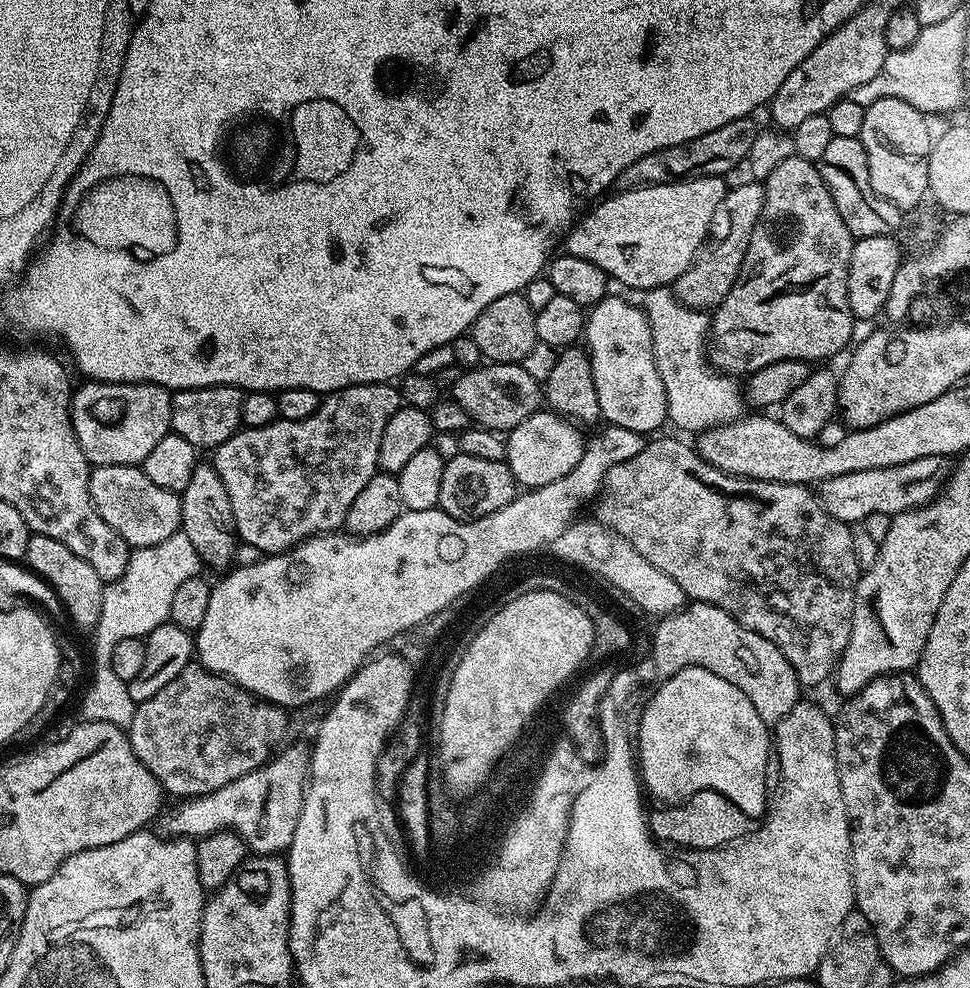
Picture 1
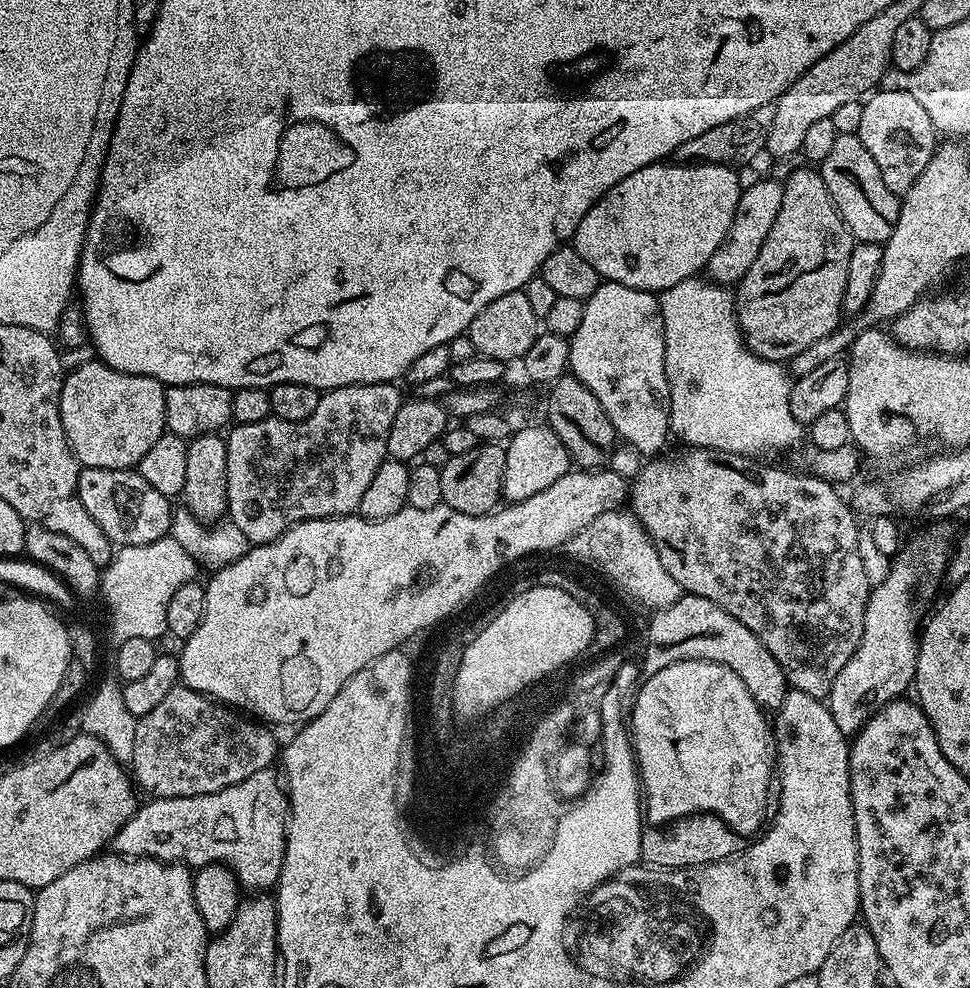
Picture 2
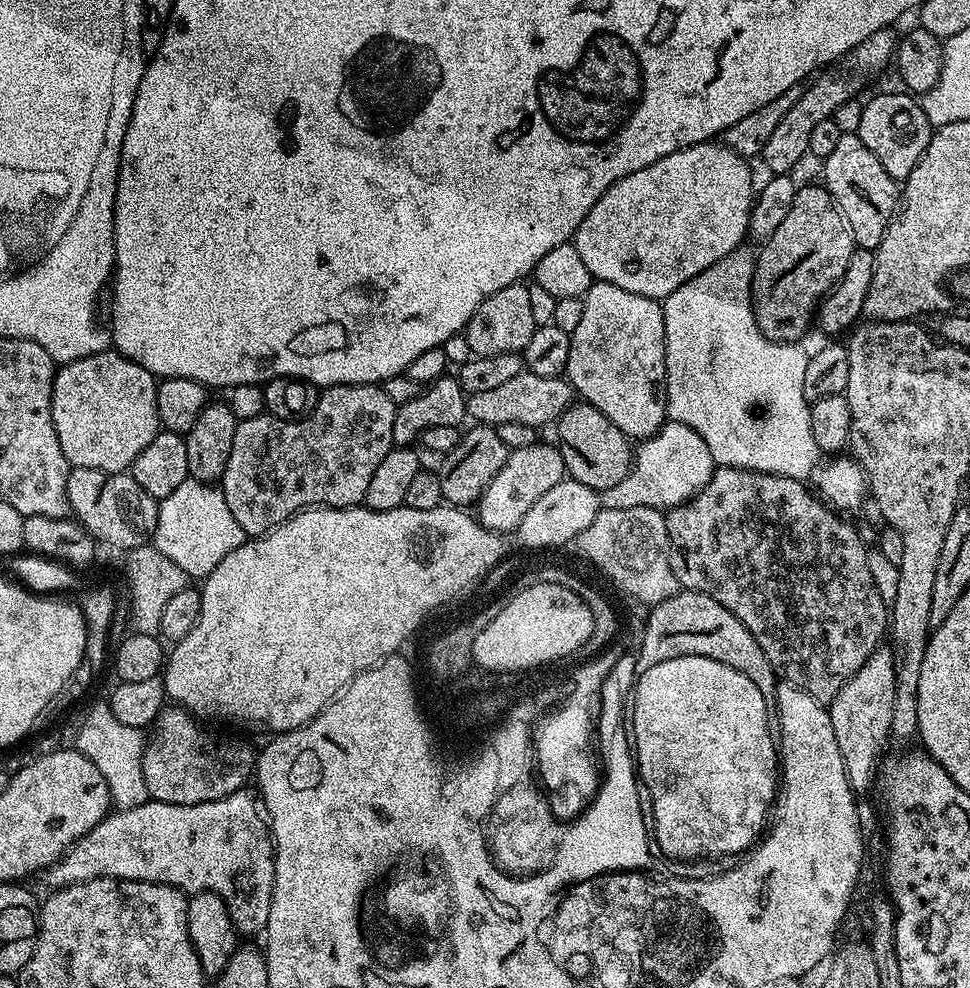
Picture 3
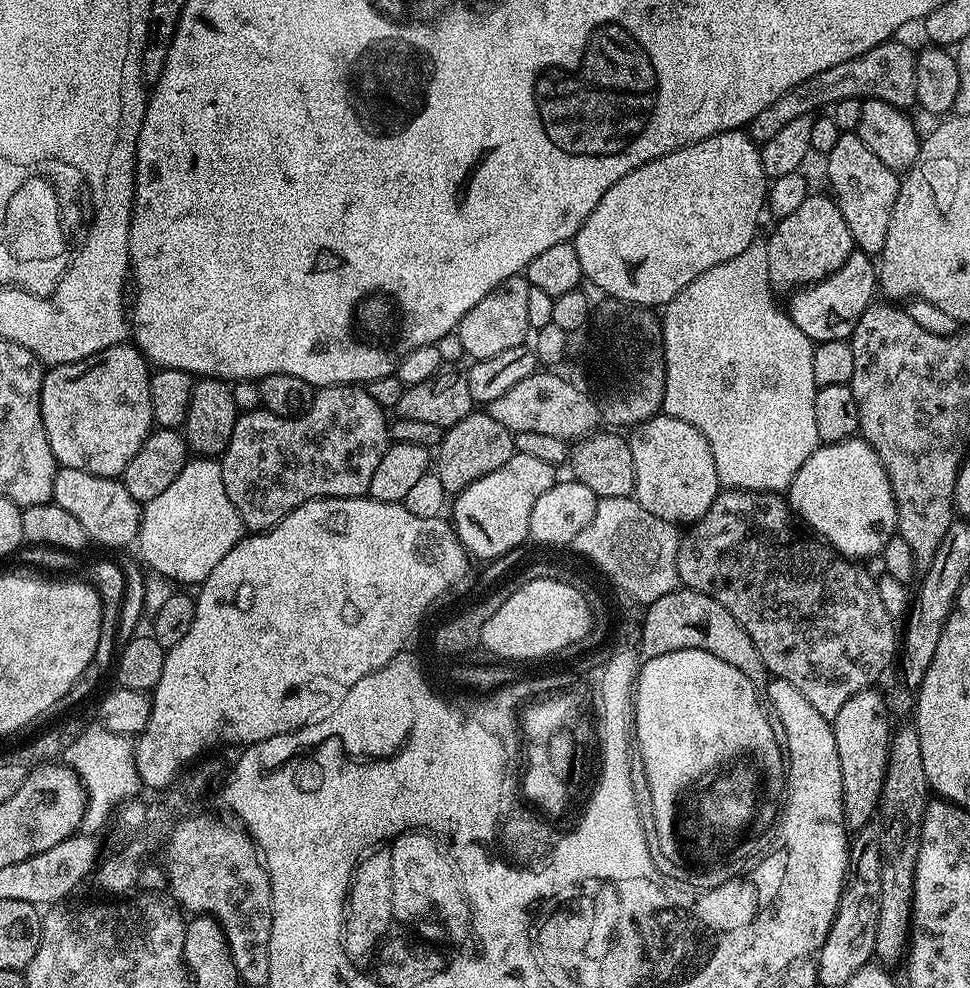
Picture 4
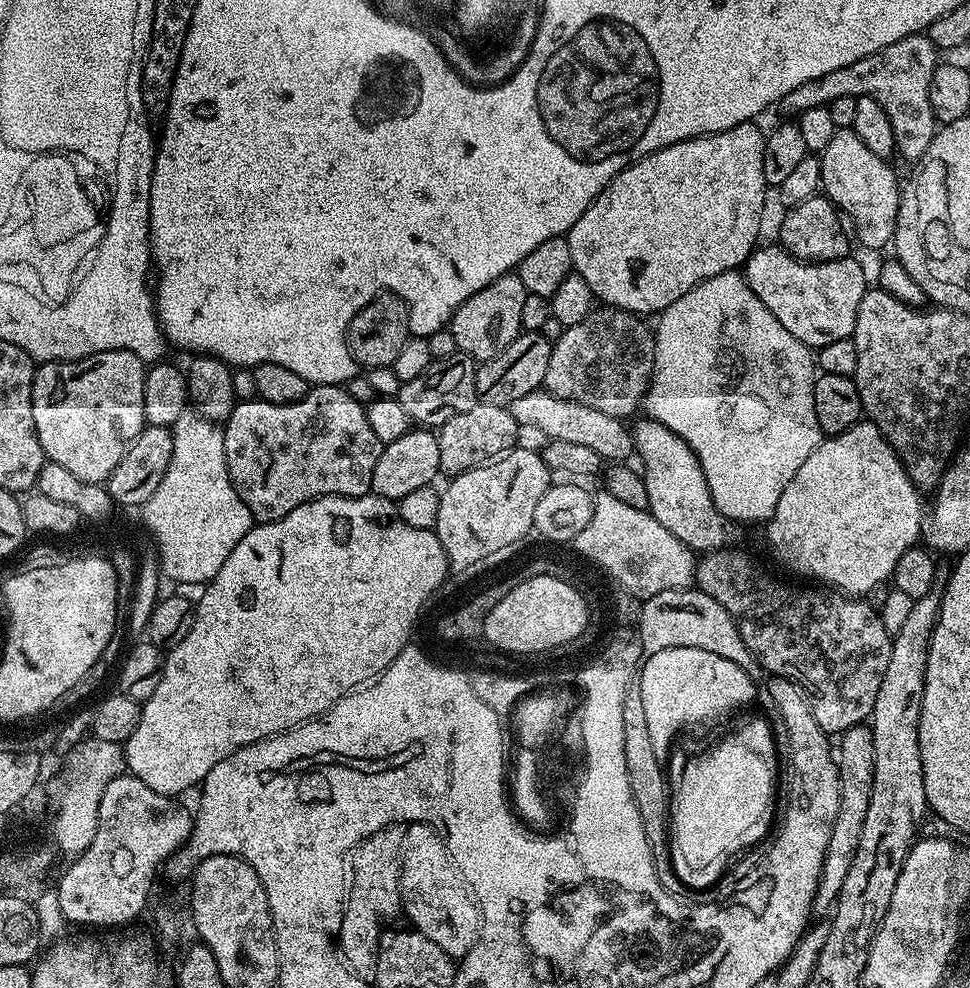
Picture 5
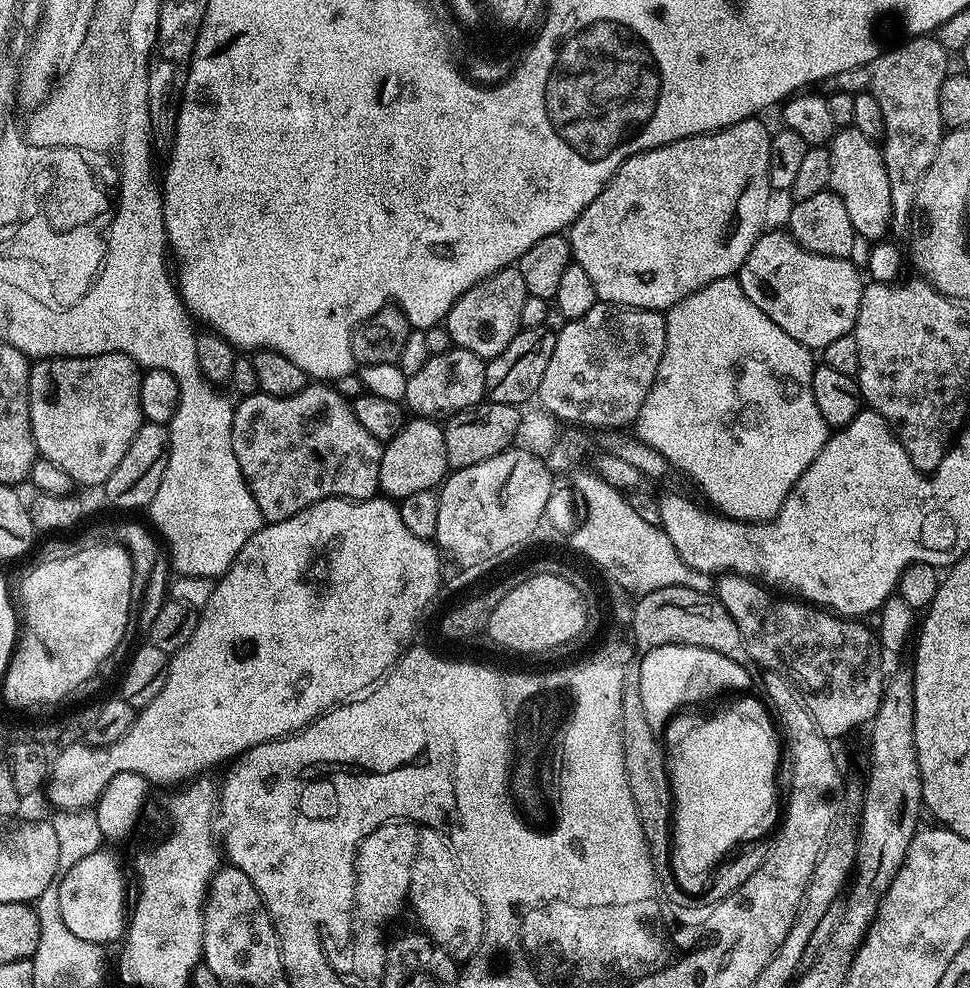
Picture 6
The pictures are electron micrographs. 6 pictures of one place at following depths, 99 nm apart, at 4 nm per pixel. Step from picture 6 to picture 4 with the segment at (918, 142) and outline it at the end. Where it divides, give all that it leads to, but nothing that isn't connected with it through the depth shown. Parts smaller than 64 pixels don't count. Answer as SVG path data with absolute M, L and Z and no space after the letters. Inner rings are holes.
M899 39L887 40L884 44L866 50L858 58L850 58L850 62L838 62L838 66L830 66L822 70L822 74L814 74L806 78L806 82L798 82L794 90L786 90L782 98L770 102L766 110L760 111L752 123L747 125L746 131L757 145L762 146L778 130L794 118L812 116L817 110L831 109L833 104L842 102L846 98L854 98L861 102L865 100L881 100L895 108L911 109L916 104L916 91L914 90L914 66L916 65L916 52L908 49L906 45L899 44Z

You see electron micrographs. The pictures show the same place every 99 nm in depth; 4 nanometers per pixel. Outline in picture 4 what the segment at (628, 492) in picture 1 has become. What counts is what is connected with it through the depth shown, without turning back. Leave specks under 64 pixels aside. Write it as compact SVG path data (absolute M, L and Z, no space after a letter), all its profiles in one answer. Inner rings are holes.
M729 488L721 491L720 495L714 498L710 510L699 522L691 525L687 529L688 536L686 532L681 539L678 550L678 574L683 587L714 598L714 602L726 606L726 610L730 610L730 614L734 614L734 618L740 623L742 630L746 630L746 634L750 634L750 642L754 642L765 669L769 673L772 672L771 675L775 679L785 680L798 686L798 690L802 690L802 694L806 694L810 706L814 706L814 710L818 710L818 714L822 714L822 718L833 720L838 714L838 710L842 710L842 706L846 706L846 702L850 702L850 698L854 698L854 694L869 691L875 685L872 683L887 670L888 663L891 660L893 663L898 652L898 628L897 625L896 628L892 625L895 624L894 618L890 614L886 614L886 605L883 604L882 597L878 594L877 577L871 576L864 569L867 567L841 556L819 538L796 540L796 532L792 529L792 520L794 524L793 513L783 495L775 492L747 492L741 488Z

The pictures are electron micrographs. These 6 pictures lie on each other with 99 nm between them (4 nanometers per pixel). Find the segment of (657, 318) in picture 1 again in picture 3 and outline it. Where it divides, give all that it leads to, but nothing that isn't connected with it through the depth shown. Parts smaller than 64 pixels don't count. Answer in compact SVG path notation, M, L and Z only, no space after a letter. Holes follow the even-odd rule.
M747 247L736 248L730 254L726 254L724 260L720 260L714 266L702 270L690 282L682 282L674 294L670 294L664 301L664 345L666 346L666 366L668 367L668 416L677 424L690 426L702 436L706 446L710 446L710 454L716 460L717 465L725 468L744 468L748 472L765 472L771 476L785 476L797 478L796 464L821 463L822 454L818 445L814 442L814 434L810 430L810 402L804 393L806 386L806 366L808 365L809 349L803 348L800 342L781 342L766 338L756 321L756 311L752 305L752 275L756 269L756 256L747 252Z

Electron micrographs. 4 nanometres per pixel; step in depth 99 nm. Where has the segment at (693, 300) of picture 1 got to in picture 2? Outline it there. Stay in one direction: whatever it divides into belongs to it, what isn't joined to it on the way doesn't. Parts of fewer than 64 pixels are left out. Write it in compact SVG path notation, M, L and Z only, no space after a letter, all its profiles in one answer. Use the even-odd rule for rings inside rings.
M756 180L745 187L740 194L740 201L736 207L736 221L728 232L728 239L722 242L718 250L710 258L706 269L707 275L715 283L725 286L735 286L754 266L754 258L758 258L758 250L762 242L766 242L766 234L770 234L770 226L774 226L774 218L778 218L778 210L782 207L783 183L776 180Z

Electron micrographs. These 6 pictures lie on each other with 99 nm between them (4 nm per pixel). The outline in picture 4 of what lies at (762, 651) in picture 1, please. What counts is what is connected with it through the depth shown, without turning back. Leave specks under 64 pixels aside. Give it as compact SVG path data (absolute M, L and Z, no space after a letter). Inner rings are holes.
M681 587L652 608L652 616L647 616L644 628L644 648L659 656L674 650L706 650L706 654L714 654L714 658L722 658L722 662L730 662L730 666L742 670L753 682L759 681L759 676L766 672L754 642L750 642L750 634L742 630L734 614L714 602L714 598L691 588Z

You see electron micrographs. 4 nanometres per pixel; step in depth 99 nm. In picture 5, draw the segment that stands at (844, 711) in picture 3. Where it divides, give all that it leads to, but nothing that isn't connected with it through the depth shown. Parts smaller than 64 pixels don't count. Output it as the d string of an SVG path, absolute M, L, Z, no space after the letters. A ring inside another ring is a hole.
M857 726L847 728L839 737L838 767L840 769L840 789L838 790L838 818L830 830L830 842L826 844L826 858L822 862L822 874L816 887L817 913L824 912L835 905L839 891L853 865L854 854L861 841L862 826L866 822L866 809L870 807L870 794L874 790L874 738L871 727Z

